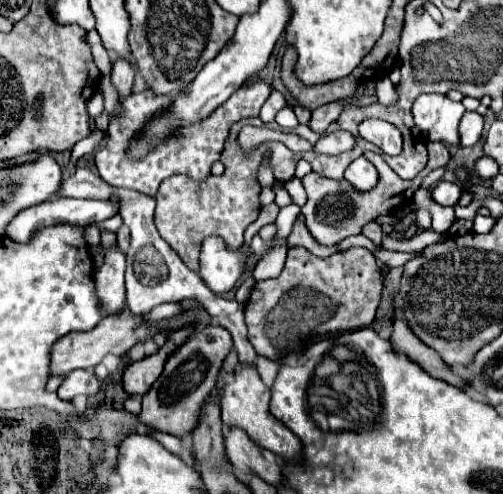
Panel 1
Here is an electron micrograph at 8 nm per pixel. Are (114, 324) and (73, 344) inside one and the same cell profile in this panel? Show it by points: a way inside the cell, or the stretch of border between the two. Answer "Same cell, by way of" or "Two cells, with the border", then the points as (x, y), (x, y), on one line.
Same cell, by way of (94, 337)

